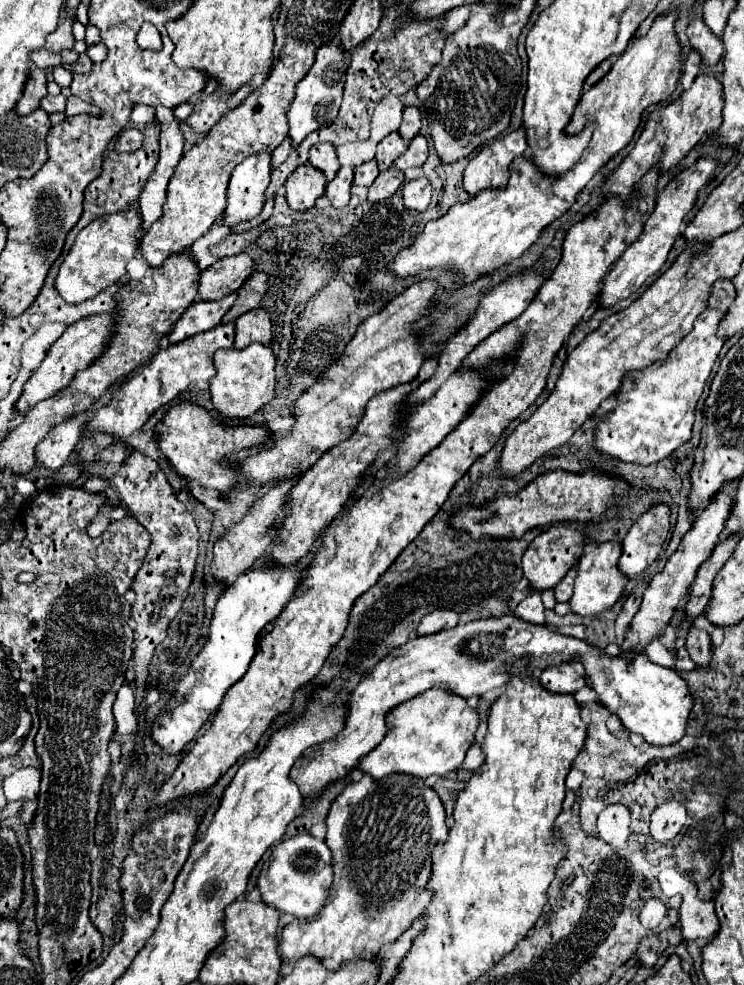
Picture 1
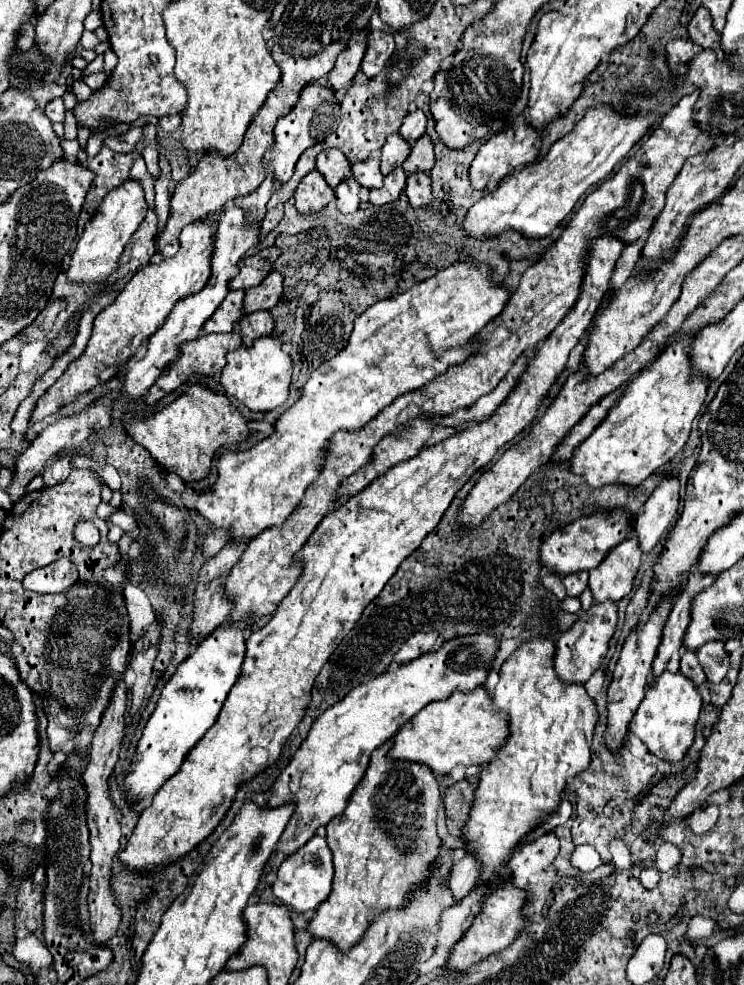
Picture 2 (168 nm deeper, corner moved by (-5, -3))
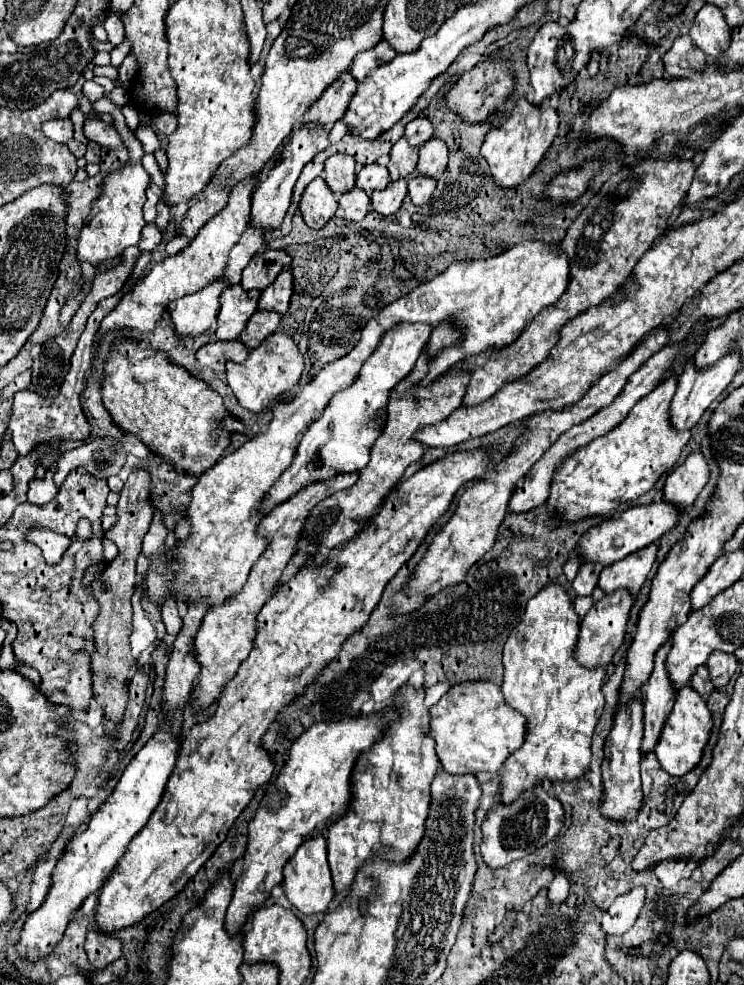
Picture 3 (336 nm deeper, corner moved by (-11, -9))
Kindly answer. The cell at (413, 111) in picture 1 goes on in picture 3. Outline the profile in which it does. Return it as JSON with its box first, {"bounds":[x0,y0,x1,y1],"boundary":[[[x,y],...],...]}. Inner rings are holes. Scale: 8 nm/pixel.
{"bounds":[405,115,433,147],"boundary":[[[423,115],[415,117],[413,121],[407,123],[407,127],[405,127],[405,137],[407,137],[407,141],[409,141],[411,145],[415,145],[415,147],[423,145],[425,141],[429,141],[429,139],[433,137],[433,125],[431,125],[431,121],[429,121],[427,117],[423,117]]]}

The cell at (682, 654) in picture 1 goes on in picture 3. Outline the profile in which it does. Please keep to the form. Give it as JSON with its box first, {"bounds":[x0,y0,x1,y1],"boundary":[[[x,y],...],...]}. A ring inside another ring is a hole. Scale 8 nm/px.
{"bounds":[691,667,715,697],"boundary":[[[699,667],[699,669],[697,669],[697,673],[695,673],[693,679],[691,679],[691,687],[693,687],[701,697],[707,697],[709,693],[713,693],[715,685],[713,685],[711,679],[709,679],[707,667]]]}

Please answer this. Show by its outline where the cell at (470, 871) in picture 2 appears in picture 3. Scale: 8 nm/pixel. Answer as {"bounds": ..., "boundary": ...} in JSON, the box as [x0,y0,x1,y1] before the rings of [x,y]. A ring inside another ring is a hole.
{"bounds":[481,785,563,867],"boundary":[[[535,785],[535,789],[523,791],[511,805],[499,803],[495,809],[491,807],[487,811],[485,821],[481,823],[483,829],[481,855],[489,867],[505,867],[511,861],[523,859],[541,849],[545,843],[559,835],[561,827],[563,805],[555,797],[551,797],[541,785]]]}

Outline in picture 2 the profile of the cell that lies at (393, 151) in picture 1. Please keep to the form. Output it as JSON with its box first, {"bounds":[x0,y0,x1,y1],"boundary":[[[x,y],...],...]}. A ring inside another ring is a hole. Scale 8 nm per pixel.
{"bounds":[381,135,411,175],"boundary":[[[389,135],[389,139],[383,145],[383,157],[381,157],[381,173],[389,175],[393,169],[397,169],[411,153],[409,143],[401,135]]]}

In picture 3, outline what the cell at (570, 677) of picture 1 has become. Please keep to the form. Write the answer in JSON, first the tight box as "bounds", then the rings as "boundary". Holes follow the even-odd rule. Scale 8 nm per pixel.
{"bounds":[575,589,635,669],"boundary":[[[619,589],[619,593],[611,593],[611,597],[605,595],[601,601],[597,601],[587,611],[587,615],[581,619],[581,633],[579,633],[579,641],[575,647],[575,659],[581,665],[585,665],[589,669],[609,665],[611,657],[625,641],[627,621],[629,621],[629,611],[633,607],[633,601],[635,601],[635,597],[631,597],[631,593],[627,593],[625,589]]]}

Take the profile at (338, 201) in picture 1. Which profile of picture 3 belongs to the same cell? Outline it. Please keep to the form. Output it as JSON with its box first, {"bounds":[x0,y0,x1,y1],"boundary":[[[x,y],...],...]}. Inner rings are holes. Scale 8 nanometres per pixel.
{"bounds":[339,189,369,221],"boundary":[[[351,189],[349,193],[343,193],[339,197],[339,205],[345,213],[345,219],[349,221],[363,221],[365,215],[369,213],[369,195],[363,191],[363,189]]]}

